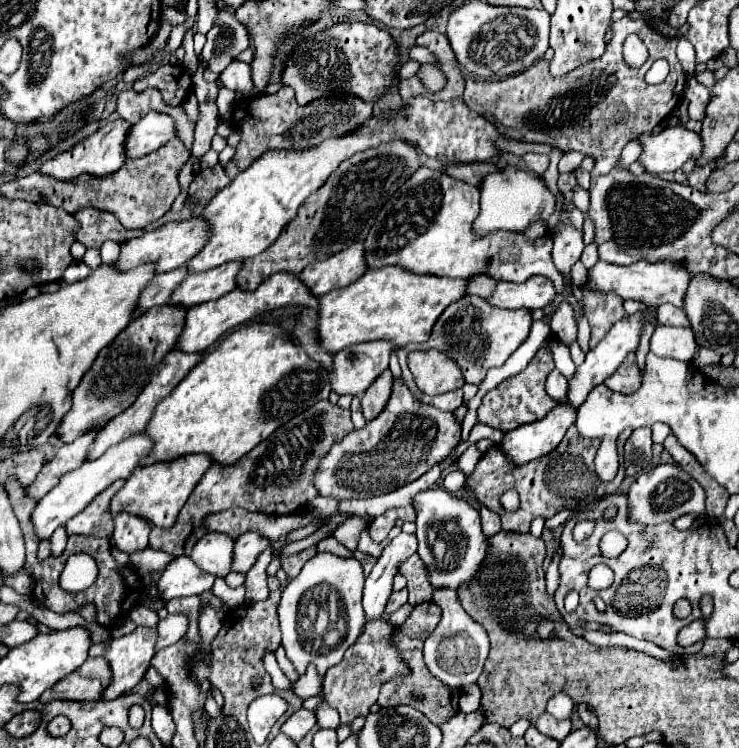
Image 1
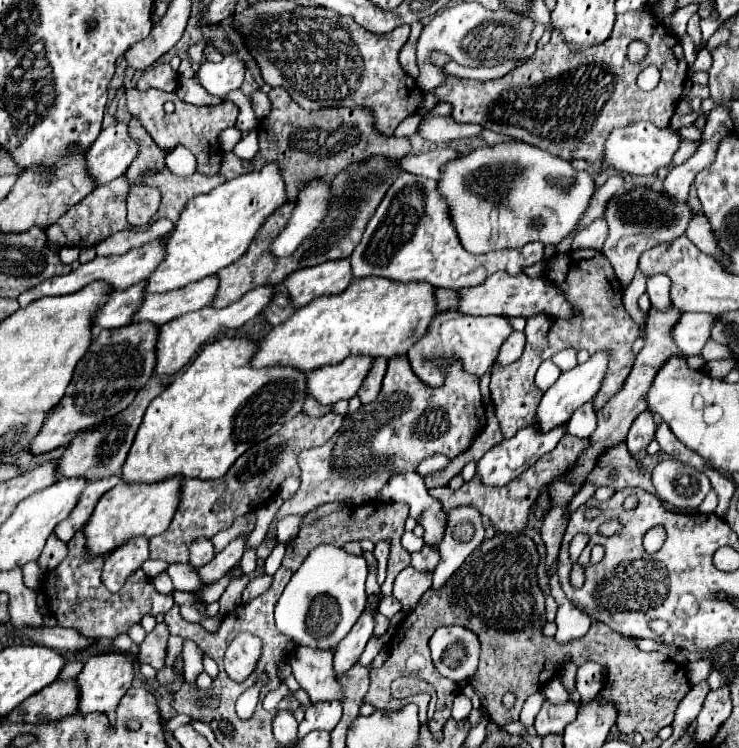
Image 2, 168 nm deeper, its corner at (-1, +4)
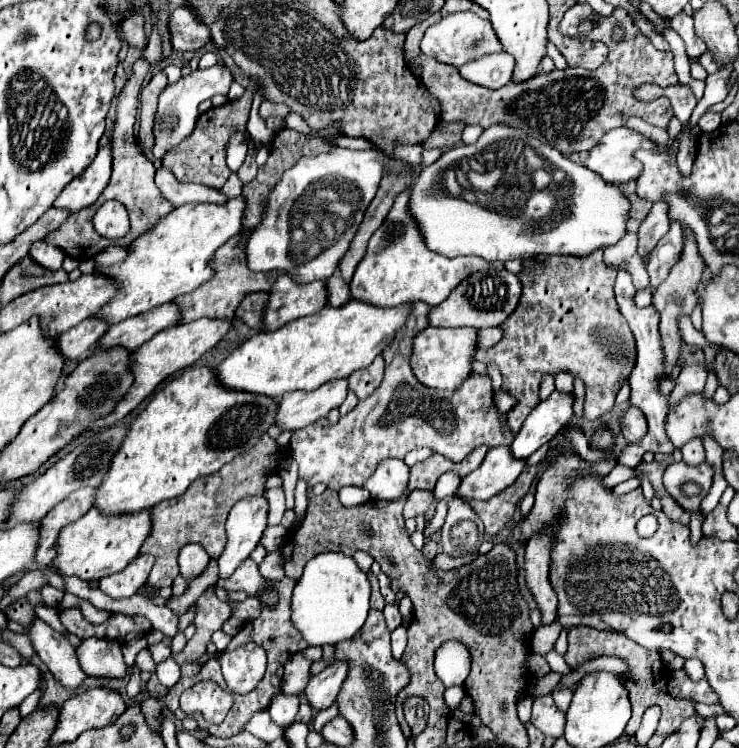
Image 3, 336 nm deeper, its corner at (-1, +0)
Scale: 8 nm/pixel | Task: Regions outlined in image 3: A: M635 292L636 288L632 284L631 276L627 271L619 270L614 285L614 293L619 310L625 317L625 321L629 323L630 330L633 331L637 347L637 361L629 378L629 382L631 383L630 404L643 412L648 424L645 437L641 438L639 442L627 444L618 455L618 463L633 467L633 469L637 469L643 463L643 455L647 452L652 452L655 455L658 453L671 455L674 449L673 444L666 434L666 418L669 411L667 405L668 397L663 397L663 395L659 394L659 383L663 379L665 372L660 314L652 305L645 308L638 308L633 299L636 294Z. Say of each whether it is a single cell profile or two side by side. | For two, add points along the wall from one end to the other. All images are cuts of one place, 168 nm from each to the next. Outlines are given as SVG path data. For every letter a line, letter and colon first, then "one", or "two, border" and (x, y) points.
A: one

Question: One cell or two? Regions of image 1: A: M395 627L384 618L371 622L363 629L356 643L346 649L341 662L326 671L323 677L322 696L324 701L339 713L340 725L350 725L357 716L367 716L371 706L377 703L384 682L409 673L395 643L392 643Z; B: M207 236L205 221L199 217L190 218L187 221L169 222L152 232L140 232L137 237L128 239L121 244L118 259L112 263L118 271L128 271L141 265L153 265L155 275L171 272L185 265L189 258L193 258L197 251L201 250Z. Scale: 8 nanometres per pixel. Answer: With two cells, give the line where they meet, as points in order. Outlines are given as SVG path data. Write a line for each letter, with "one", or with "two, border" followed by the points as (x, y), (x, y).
A: one
B: one

